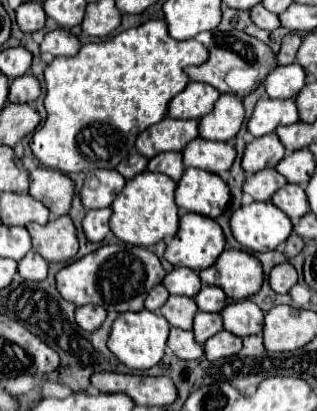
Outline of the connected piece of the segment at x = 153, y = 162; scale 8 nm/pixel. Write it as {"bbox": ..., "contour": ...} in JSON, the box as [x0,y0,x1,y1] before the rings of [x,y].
{"bbox":[147,152,183,182],"contour":[[[161,152],[157,156],[153,156],[149,160],[147,166],[151,172],[163,172],[167,174],[173,182],[179,182],[179,178],[183,176],[183,156],[181,152]]]}

